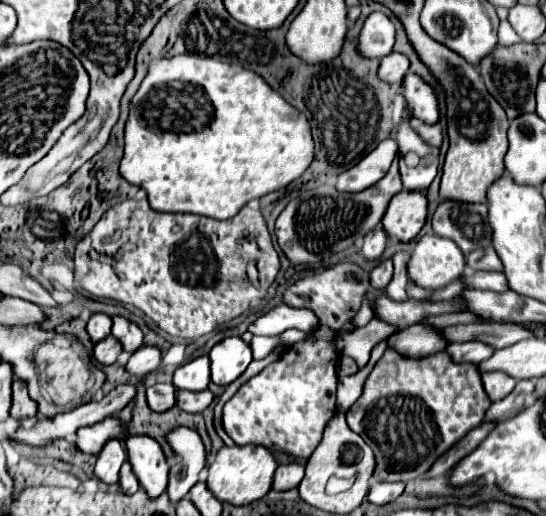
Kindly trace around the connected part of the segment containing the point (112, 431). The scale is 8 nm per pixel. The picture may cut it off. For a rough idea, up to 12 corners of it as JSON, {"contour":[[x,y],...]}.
{"contour":[[120,420],[80,428],[74,446],[84,454],[98,454],[108,438],[124,438]]}

